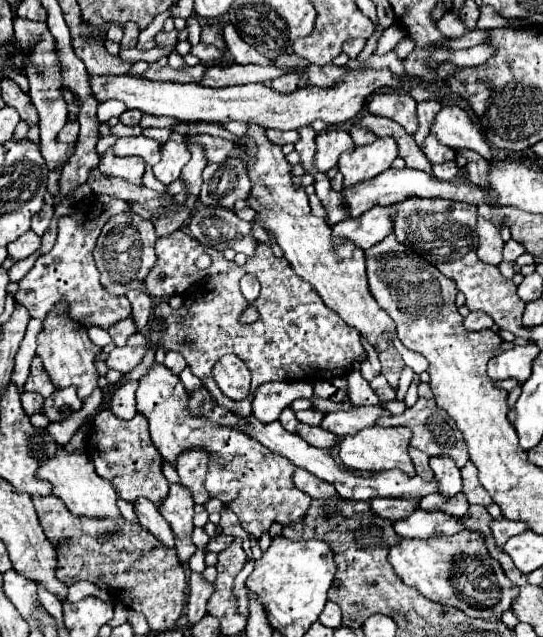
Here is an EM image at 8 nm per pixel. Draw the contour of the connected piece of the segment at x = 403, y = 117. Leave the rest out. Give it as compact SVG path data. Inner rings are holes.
M379 92L369 102L369 112L373 116L383 116L389 120L395 120L405 128L407 134L417 132L417 114L415 114L417 102L407 92Z

